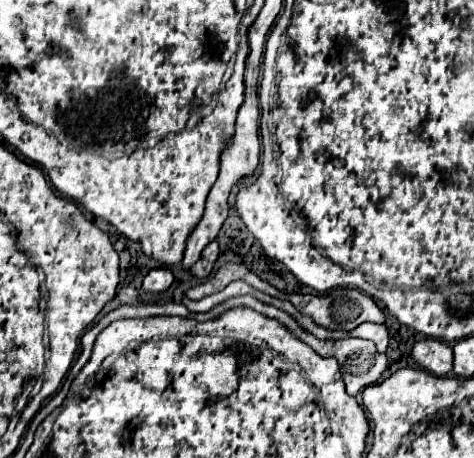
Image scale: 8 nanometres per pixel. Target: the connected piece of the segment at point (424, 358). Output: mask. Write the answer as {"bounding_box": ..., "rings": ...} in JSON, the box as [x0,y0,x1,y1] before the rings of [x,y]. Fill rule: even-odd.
{"bounding_box":[412,337,454,375],"rings":[[[432,337],[422,339],[414,345],[412,357],[422,369],[434,375],[448,375],[452,371],[454,357],[452,357],[452,347],[446,341]]]}

